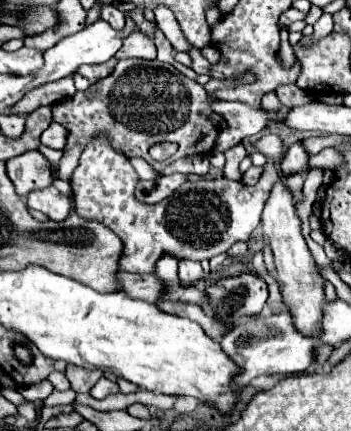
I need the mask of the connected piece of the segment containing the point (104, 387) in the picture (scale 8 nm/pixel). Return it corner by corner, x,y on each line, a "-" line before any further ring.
101,377
101,379
95,383
95,387
89,391
89,395
91,395
93,399
105,399
109,393
117,393
117,391
119,391
117,383

